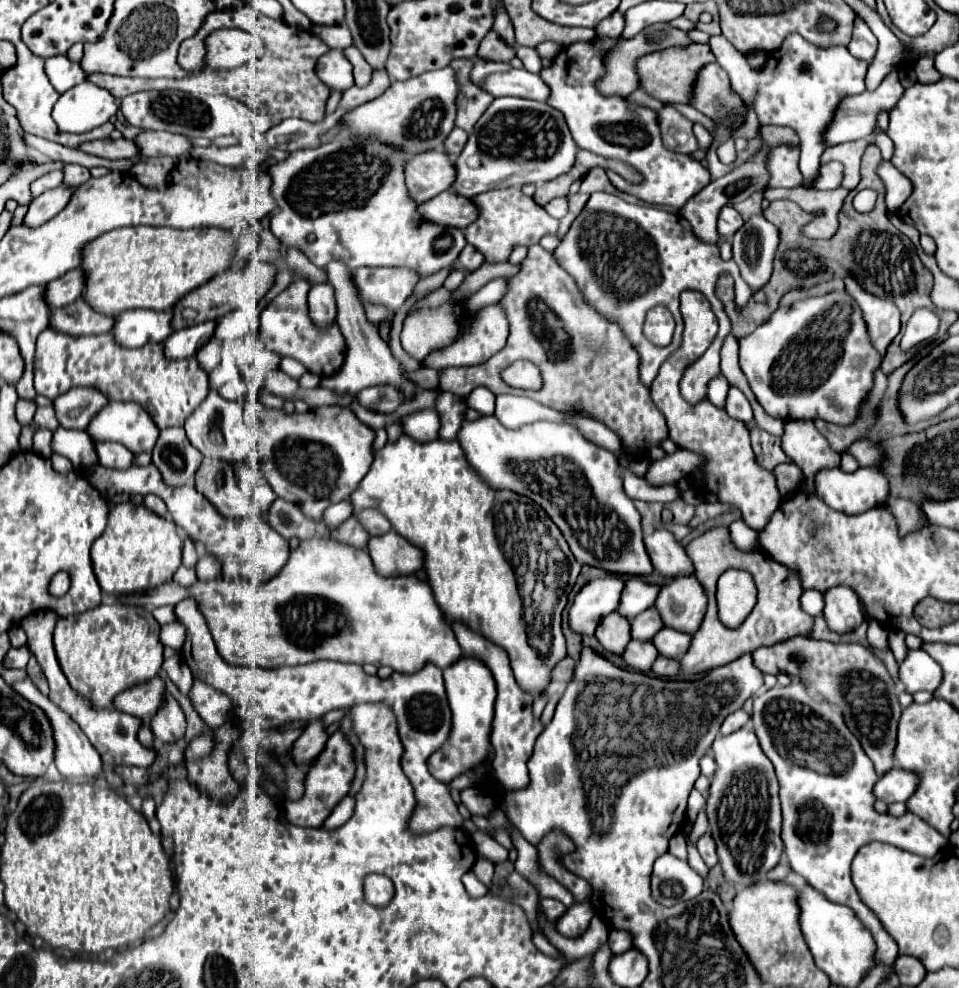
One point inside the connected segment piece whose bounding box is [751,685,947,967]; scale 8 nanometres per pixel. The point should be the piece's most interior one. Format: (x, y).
(828, 813)

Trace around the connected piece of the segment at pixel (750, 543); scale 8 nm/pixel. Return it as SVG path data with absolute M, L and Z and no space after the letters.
M743 519L729 525L729 535L731 535L733 545L741 551L755 551L761 547L759 545L759 531L747 527Z

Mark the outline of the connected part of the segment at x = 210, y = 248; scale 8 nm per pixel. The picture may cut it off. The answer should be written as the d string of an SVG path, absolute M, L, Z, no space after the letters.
M123 227L113 229L105 235L99 235L87 243L81 251L81 269L85 271L85 293L87 305L99 311L101 315L117 315L127 309L153 309L167 311L179 297L187 295L195 287L209 281L215 273L225 271L229 257L235 251L235 241L229 231L221 229L171 229L171 227Z

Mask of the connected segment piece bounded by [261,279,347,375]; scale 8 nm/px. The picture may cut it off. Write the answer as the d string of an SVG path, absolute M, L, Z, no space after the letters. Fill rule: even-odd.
M293 281L283 293L279 293L263 311L261 311L261 339L267 349L277 351L283 357L293 357L301 361L303 365L319 371L321 375L337 373L345 361L345 339L339 331L337 325L329 327L327 331L319 331L309 315L307 315L307 293L309 293L309 283ZM315 361L321 361L323 365L315 365ZM321 367L321 369L319 369Z

